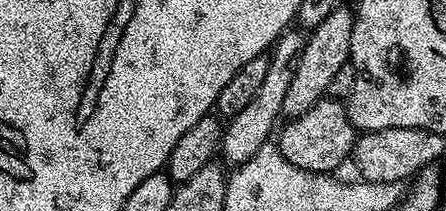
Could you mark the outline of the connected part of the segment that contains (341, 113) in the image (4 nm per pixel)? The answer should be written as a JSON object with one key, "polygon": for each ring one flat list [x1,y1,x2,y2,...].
{"polygon":[[325,97,317,101,317,105,309,109,309,113,301,113,301,117,296,119,287,119,282,127,277,140,279,152,283,154,285,161,289,161,289,165,297,165,297,169,335,173,346,159,348,162,352,158,357,132,349,121,346,106,338,99]]}

